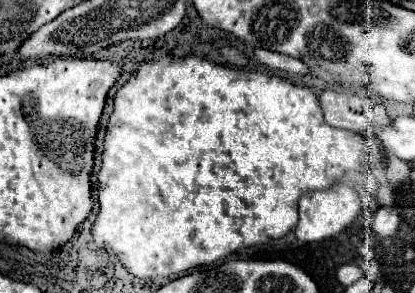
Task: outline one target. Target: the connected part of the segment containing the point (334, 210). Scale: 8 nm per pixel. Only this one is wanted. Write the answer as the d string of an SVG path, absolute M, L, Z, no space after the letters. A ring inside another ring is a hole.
M334 183L334 187L324 189L324 191L308 191L300 197L298 201L298 211L300 211L300 221L296 225L296 237L306 243L318 243L330 237L336 237L342 233L360 213L362 201L356 189L344 185L344 183Z

